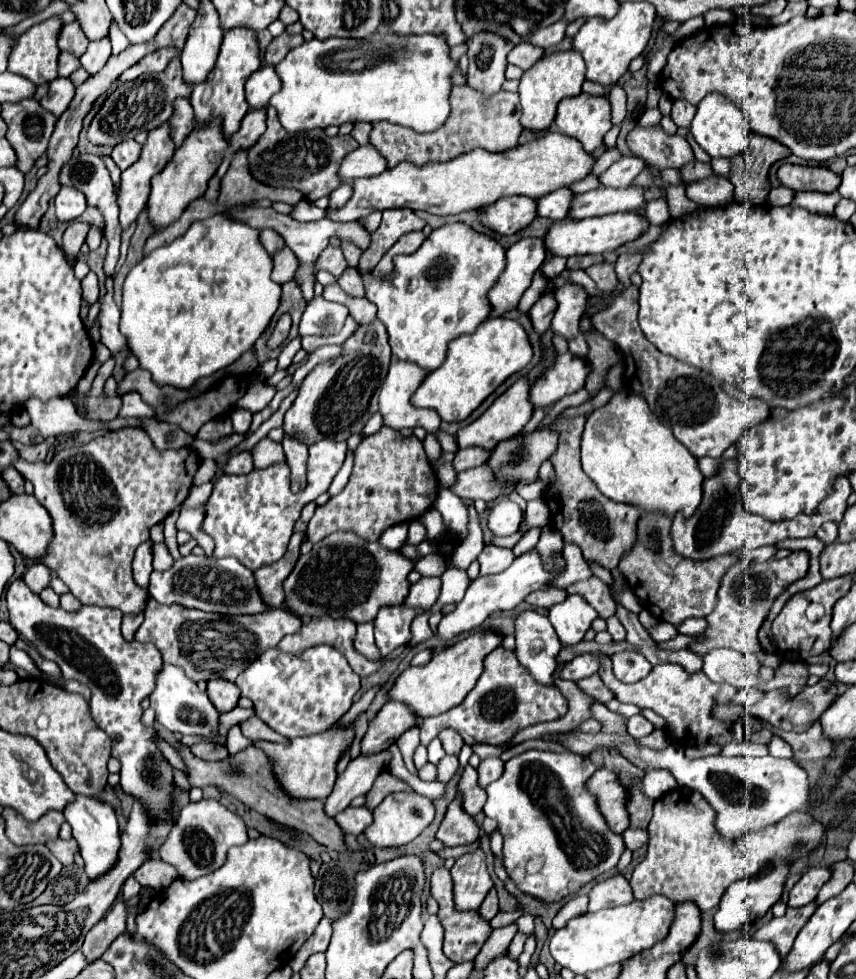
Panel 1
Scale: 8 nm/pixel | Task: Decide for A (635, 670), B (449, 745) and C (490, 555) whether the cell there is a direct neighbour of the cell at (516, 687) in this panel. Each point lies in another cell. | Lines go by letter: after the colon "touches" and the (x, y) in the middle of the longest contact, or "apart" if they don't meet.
A: apart
B: touches (455, 731)
C: apart

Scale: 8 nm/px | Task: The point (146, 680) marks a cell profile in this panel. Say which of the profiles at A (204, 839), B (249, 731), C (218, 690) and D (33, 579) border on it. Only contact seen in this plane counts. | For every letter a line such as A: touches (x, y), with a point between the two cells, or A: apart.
A: touches (168, 835)
B: apart
C: apart
D: touches (29, 588)

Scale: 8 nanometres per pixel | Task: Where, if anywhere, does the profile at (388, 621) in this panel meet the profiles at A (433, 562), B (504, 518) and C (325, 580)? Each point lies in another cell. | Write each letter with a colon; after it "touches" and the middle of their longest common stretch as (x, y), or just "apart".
A: apart
B: apart
C: touches (386, 605)

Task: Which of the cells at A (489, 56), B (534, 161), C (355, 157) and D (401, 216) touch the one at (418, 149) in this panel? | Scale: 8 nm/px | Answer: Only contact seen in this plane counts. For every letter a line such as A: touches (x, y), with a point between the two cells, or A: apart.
A: touches (480, 92)
B: touches (452, 157)
C: touches (379, 153)
D: apart

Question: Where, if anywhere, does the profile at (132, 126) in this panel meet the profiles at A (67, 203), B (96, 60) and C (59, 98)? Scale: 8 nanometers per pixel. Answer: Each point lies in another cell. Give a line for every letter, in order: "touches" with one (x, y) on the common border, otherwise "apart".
A: apart
B: apart
C: apart

